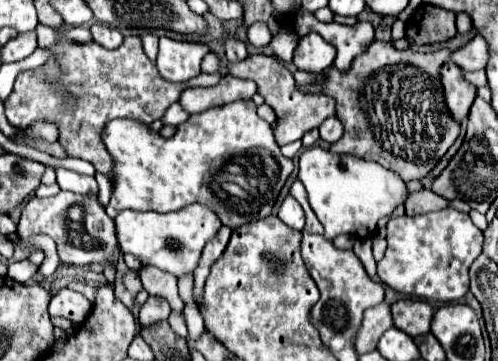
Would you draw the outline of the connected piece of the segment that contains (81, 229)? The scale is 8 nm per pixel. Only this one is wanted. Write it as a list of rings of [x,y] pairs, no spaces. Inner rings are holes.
[[[59,192],[51,198],[37,198],[33,196],[23,212],[21,220],[17,224],[19,238],[31,238],[35,234],[47,234],[55,240],[57,252],[63,264],[77,264],[77,266],[89,266],[89,264],[117,264],[119,260],[119,240],[117,240],[117,228],[111,218],[107,218],[105,208],[99,204],[97,194],[75,194],[75,192]],[[73,206],[83,208],[83,220],[73,222],[69,218],[69,210]]]

